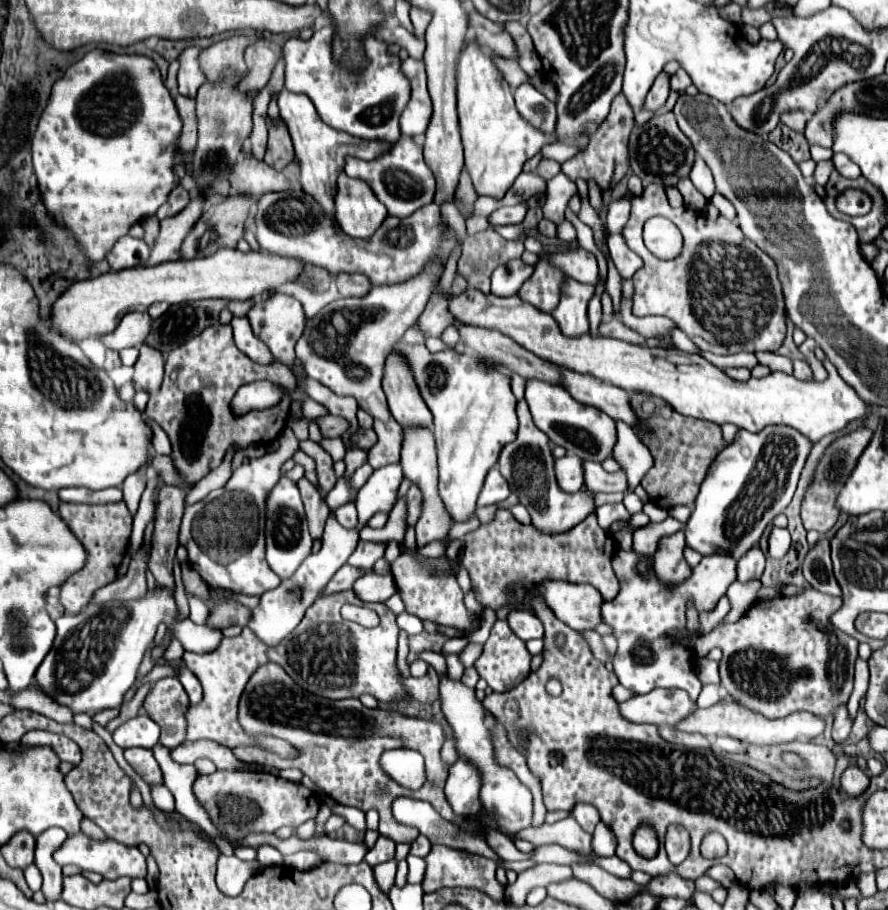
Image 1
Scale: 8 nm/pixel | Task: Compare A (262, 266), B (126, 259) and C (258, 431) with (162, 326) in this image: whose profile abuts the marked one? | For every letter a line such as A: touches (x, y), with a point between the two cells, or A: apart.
A: touches (200, 299)
B: apart
C: touches (192, 337)

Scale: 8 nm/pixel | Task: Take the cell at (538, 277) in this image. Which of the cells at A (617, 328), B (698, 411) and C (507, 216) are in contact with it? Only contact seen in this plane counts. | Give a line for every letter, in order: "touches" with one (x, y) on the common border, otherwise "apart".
A: apart
B: touches (533, 304)
C: apart

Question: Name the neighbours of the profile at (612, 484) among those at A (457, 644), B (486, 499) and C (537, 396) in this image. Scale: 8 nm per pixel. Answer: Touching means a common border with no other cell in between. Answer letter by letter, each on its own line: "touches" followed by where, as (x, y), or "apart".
A: apart
B: apart
C: touches (592, 461)

